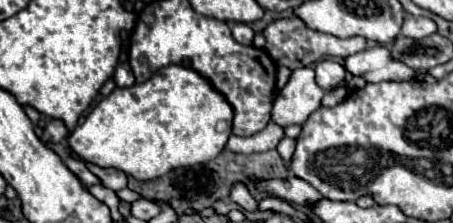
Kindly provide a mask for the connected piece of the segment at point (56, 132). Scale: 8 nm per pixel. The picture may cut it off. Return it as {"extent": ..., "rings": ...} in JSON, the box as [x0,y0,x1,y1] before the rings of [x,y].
{"extent":[43,119,69,143],"rings":[[[51,119],[47,123],[47,127],[45,127],[43,141],[45,143],[59,143],[59,141],[63,141],[67,137],[67,133],[69,131],[67,131],[67,127],[65,127],[65,123],[61,119]]]}

